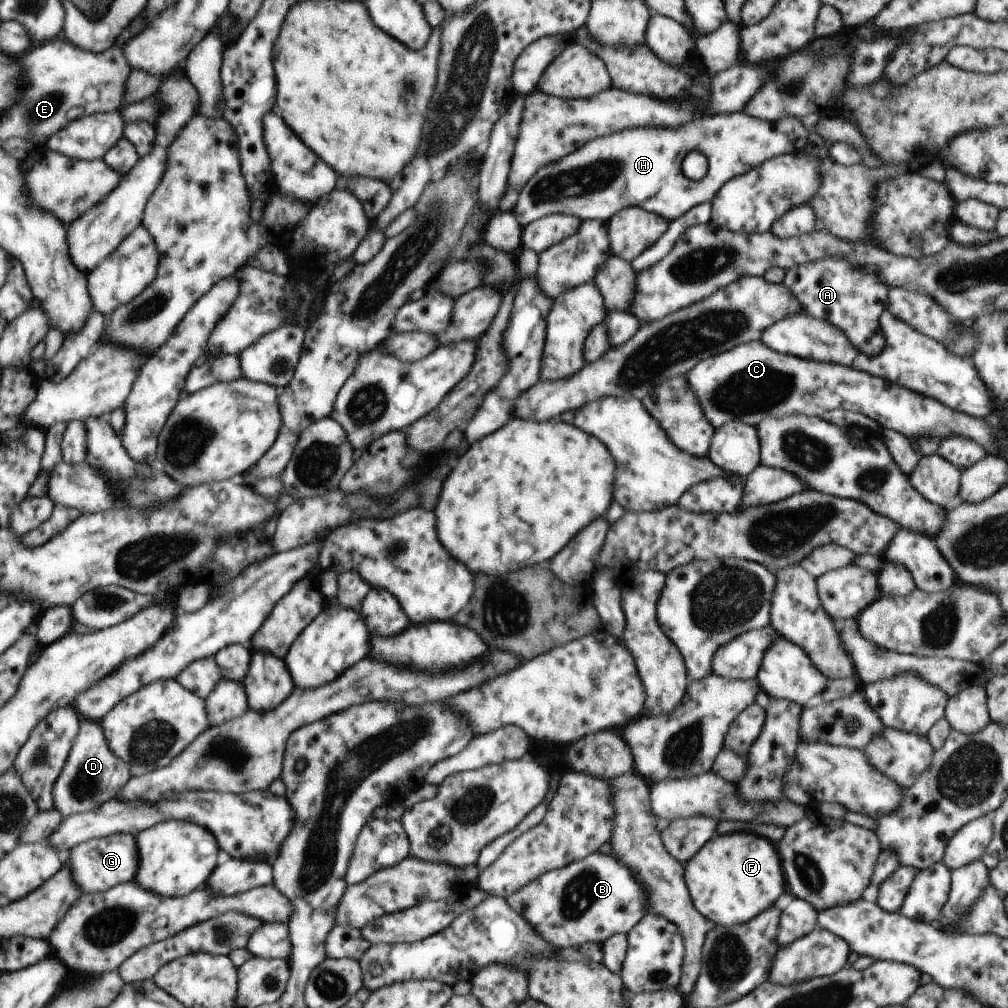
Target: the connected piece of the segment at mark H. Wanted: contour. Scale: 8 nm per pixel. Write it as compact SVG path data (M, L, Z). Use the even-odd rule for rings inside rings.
M742 110L730 114L702 116L674 128L636 128L622 130L606 138L598 137L563 159L539 168L520 191L513 215L522 227L539 218L560 213L575 216L581 221L598 219L606 222L623 208L633 206L659 214L670 222L680 218L697 204L710 203L718 189L731 178L746 174L768 159L804 150L809 134L800 120L786 117L779 121L769 121L753 117ZM692 150L702 152L708 160L707 173L699 181L688 179L684 174L680 176L680 164Z

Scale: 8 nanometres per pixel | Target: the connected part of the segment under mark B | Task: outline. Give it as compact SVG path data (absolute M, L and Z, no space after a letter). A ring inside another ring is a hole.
M598 851L568 866L547 872L505 897L512 910L523 916L524 920L535 929L536 934L556 949L567 949L586 943L602 944L615 934L628 934L630 929L648 914L647 898L647 891L628 867L618 862L612 854L604 855Z

